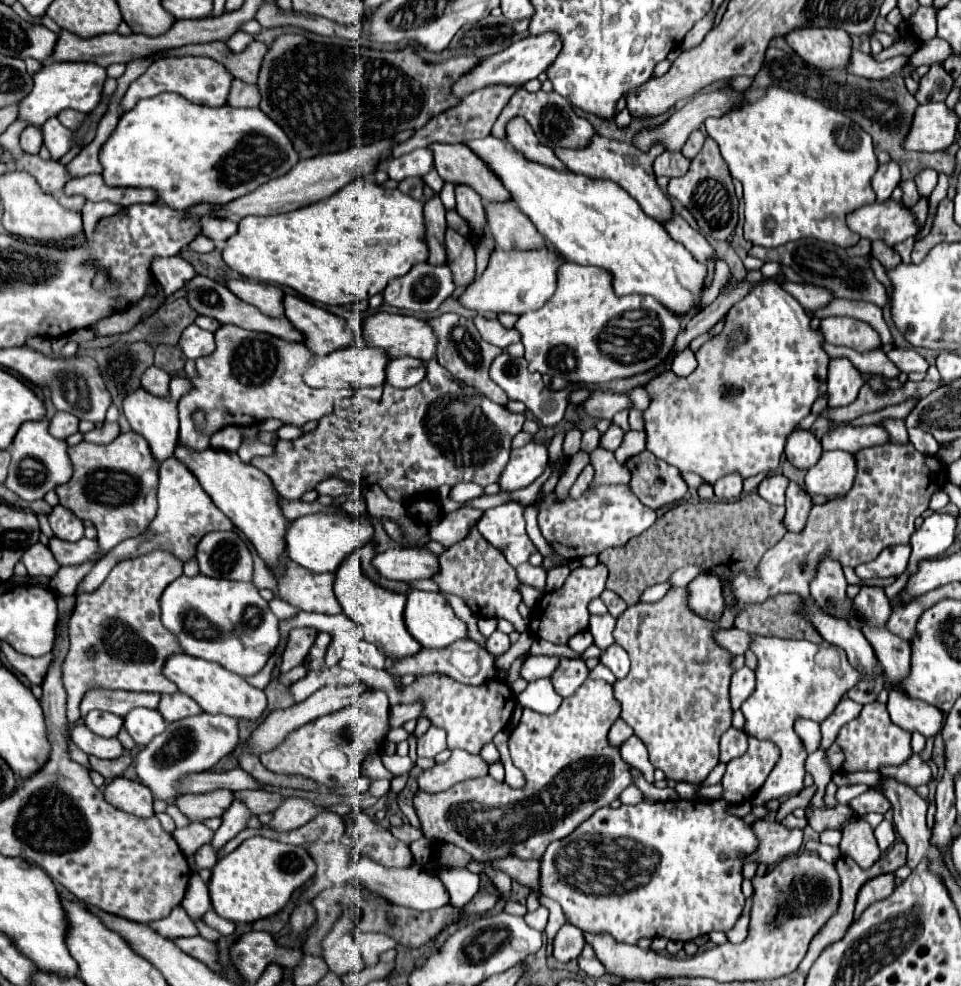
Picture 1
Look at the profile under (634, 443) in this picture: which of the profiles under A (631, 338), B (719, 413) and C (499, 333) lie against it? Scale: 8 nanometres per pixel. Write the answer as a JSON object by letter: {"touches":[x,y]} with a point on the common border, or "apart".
{"A":"apart","B":{"touches":[645,439]},"C":"apart"}

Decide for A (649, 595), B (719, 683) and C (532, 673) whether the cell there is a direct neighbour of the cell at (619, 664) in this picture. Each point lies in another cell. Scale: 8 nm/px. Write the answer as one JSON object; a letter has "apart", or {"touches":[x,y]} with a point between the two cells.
{"A":"apart","B":{"touches":[628,657]},"C":"apart"}

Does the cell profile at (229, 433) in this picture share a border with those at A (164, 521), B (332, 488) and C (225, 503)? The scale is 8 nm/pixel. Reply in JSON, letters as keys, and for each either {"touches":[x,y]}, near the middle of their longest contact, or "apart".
{"A":"apart","B":"apart","C":{"touches":[222,450]}}

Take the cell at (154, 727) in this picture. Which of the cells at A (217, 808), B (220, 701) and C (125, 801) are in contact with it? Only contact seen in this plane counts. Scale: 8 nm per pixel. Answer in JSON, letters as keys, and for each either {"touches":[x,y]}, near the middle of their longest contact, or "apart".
{"A":"apart","B":"apart","C":"apart"}

